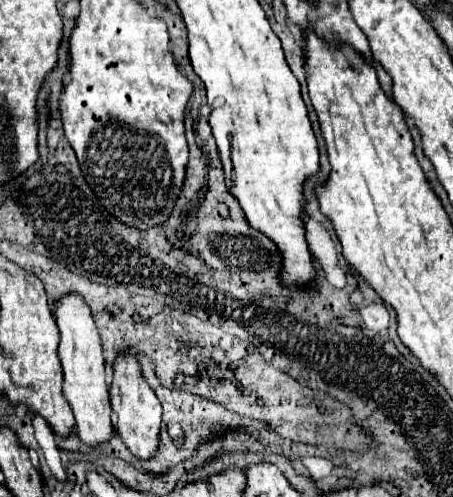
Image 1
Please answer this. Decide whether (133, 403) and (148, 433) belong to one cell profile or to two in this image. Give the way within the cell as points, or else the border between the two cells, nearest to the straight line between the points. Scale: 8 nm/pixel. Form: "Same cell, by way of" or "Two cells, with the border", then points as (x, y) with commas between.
Same cell, by way of (147, 433)

